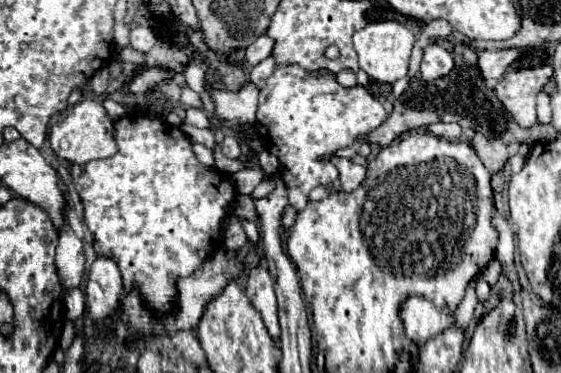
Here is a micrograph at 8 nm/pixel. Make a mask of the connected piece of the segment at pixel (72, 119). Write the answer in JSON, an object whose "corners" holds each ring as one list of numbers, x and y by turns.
{"corners":[[83,99,59,115,59,121,51,127,49,143,51,149,57,153,57,157,67,159,69,163,85,165,95,159,113,157,117,153,113,133,115,133,113,119,107,115,105,107,97,99]]}

